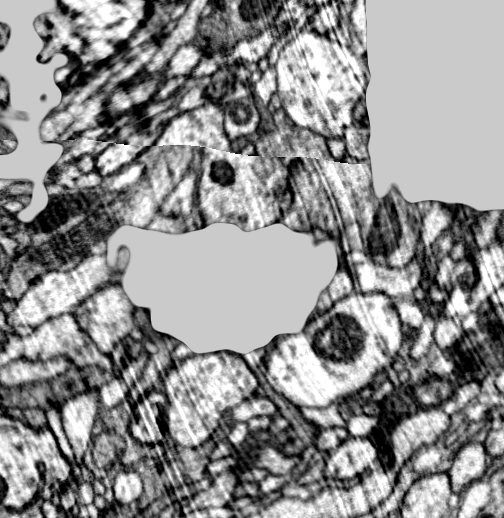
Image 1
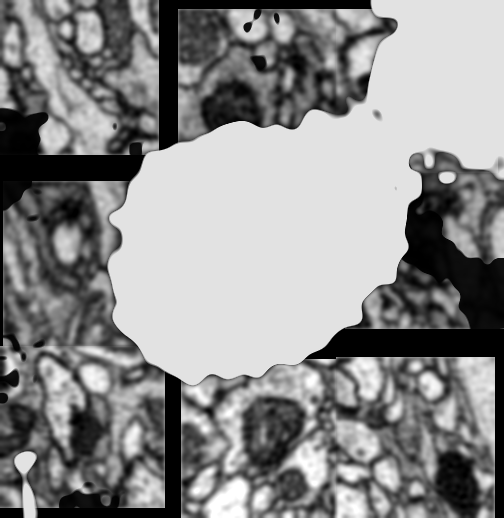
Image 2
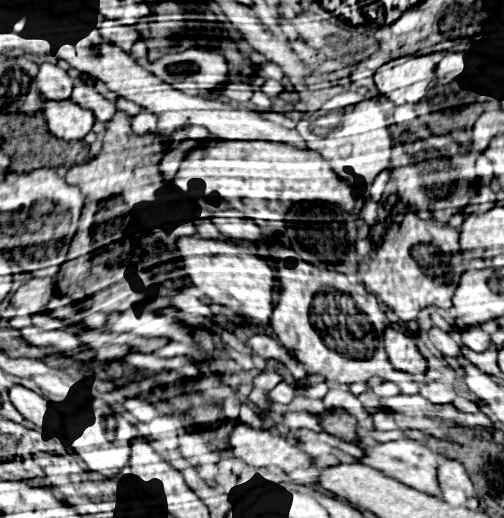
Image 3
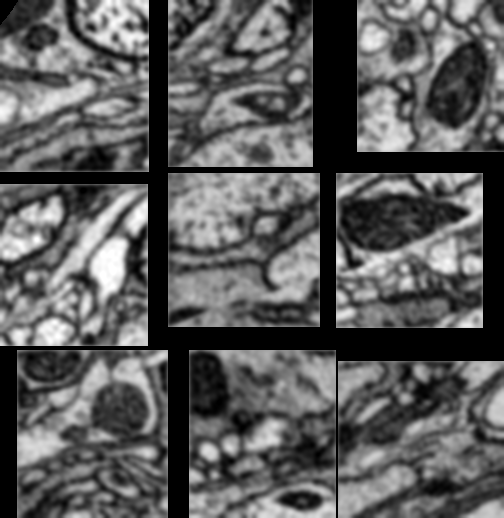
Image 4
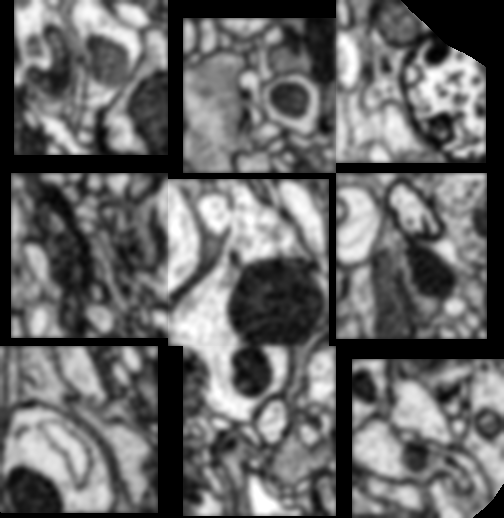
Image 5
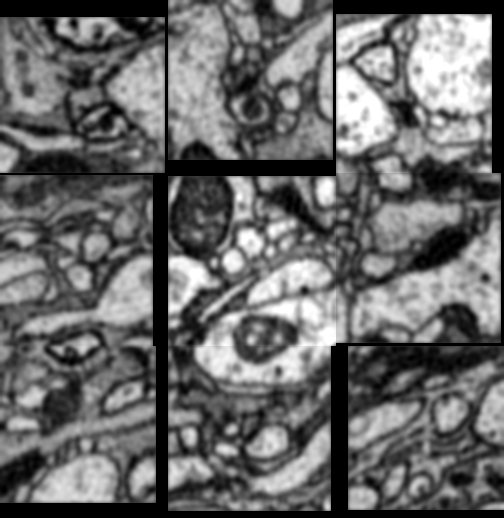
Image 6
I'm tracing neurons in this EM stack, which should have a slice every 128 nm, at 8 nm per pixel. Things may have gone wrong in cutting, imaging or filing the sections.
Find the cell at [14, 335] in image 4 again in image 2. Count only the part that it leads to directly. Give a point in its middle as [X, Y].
[66, 28]

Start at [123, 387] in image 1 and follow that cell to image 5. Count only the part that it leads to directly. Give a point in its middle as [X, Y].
[309, 437]

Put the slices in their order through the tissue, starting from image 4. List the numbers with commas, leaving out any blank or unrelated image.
4, 2, 3, 5, 1, 6

